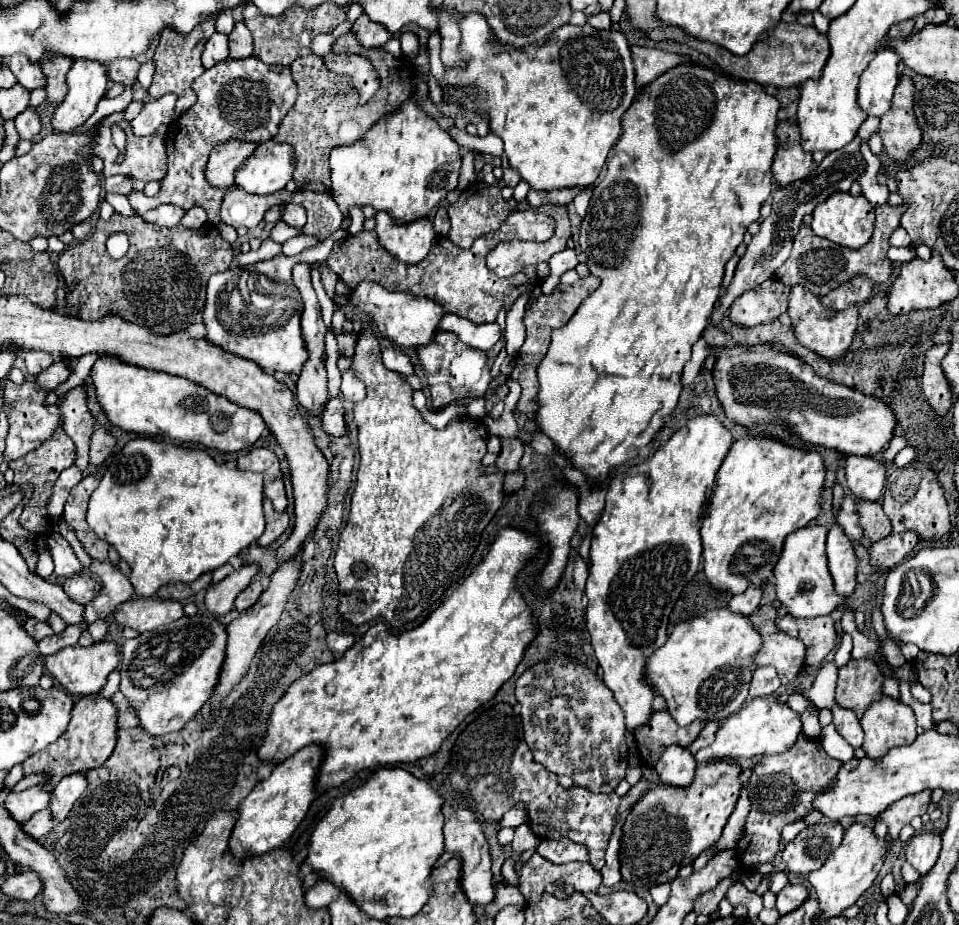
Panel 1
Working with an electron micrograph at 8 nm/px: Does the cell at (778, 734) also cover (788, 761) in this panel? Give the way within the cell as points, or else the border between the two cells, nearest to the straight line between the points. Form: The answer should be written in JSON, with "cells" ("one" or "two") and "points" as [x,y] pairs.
{"cells":"two","points":[[758,760],[761,759],[763,756],[782,754],[783,752],[790,750],[791,746],[795,744],[796,739],[802,733]]}

